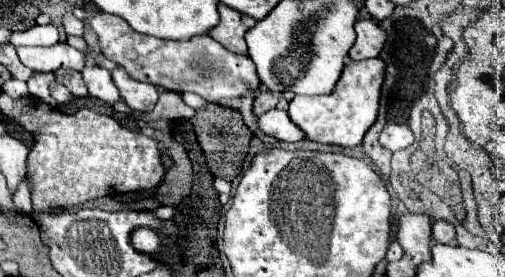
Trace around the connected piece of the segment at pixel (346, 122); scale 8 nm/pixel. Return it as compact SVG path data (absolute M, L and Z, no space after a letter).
M380 58L348 62L342 70L342 76L326 96L294 96L288 108L288 116L296 126L300 126L308 140L322 144L338 144L346 148L354 148L362 142L368 128L374 124L378 106L380 106L380 90L384 82L384 62Z

